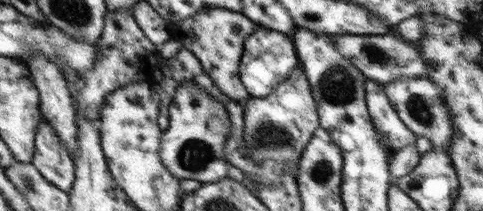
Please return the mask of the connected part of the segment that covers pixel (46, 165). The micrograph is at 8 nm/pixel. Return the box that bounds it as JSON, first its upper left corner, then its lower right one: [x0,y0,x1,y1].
[30,119,76,194]

